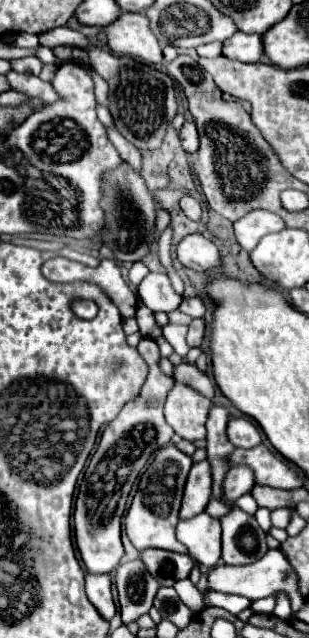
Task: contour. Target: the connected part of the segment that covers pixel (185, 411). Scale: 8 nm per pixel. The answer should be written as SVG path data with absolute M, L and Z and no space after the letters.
M176 384L166 400L166 422L186 440L206 438L206 418L212 402L184 384Z

